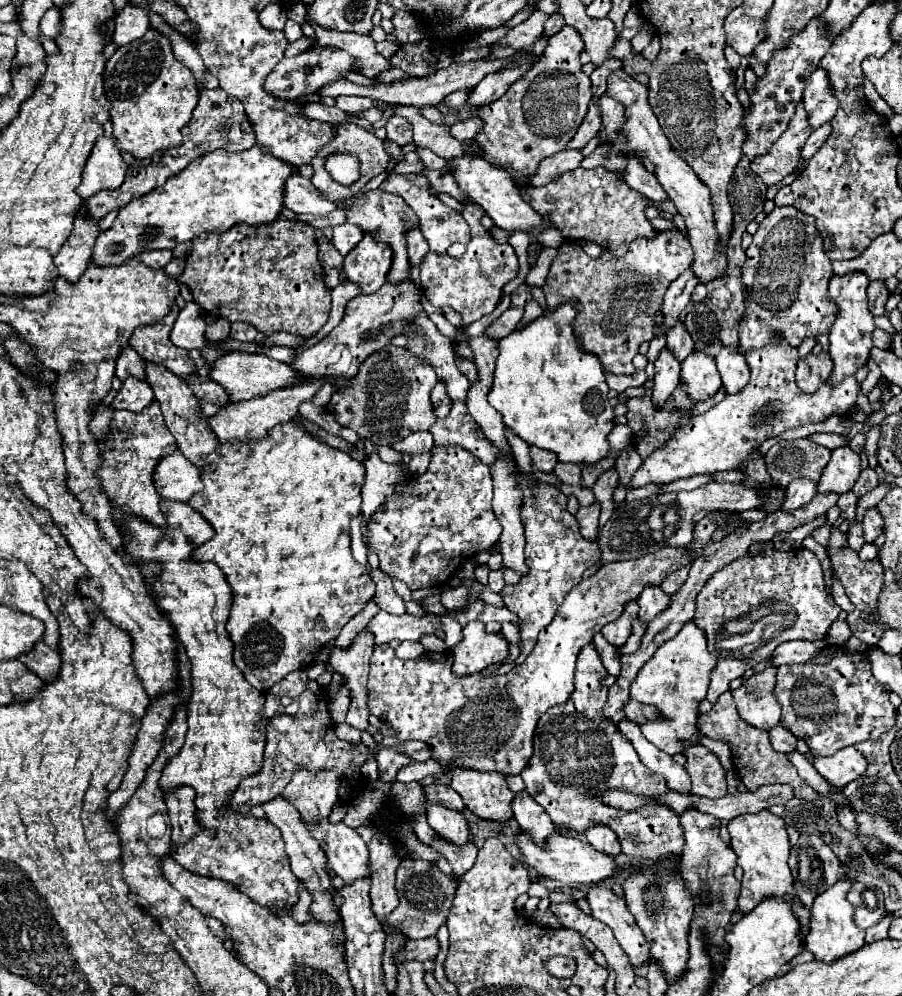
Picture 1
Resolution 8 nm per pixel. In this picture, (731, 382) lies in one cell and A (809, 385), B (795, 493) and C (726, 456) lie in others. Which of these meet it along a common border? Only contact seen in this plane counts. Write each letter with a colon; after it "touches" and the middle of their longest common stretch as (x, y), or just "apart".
A: apart
B: apart
C: touches (748, 379)

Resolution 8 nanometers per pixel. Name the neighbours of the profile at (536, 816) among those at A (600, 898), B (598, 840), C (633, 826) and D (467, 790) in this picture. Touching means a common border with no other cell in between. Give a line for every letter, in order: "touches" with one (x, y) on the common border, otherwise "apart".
A: apart
B: apart
C: touches (542, 806)
D: touches (510, 805)

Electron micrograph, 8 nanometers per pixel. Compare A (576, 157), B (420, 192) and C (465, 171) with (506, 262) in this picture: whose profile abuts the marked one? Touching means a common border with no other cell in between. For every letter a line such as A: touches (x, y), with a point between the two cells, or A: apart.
A: apart
B: touches (468, 226)
C: touches (480, 206)

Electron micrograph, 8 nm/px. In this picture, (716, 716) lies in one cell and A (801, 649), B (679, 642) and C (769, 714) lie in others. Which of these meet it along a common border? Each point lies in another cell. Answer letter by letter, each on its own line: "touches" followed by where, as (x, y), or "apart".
A: apart
B: touches (696, 721)
C: touches (741, 716)

